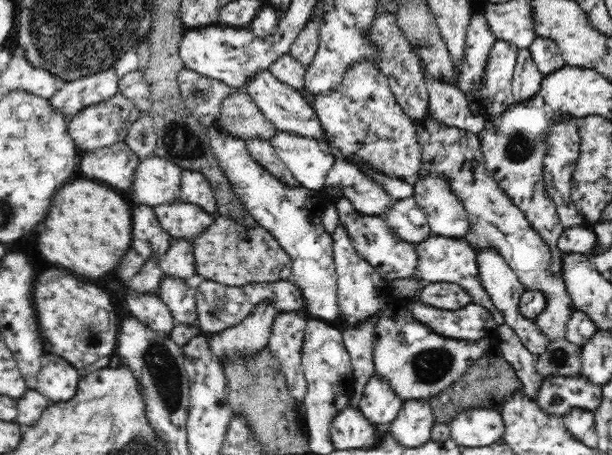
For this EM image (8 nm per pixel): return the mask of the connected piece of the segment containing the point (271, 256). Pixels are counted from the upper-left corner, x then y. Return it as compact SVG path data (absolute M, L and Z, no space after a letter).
M216 216L215 222L211 222L207 230L191 238L190 242L195 257L195 274L201 274L207 280L225 286L288 280L293 272L293 259L283 251L279 241L259 224L255 227L245 227L233 219Z

